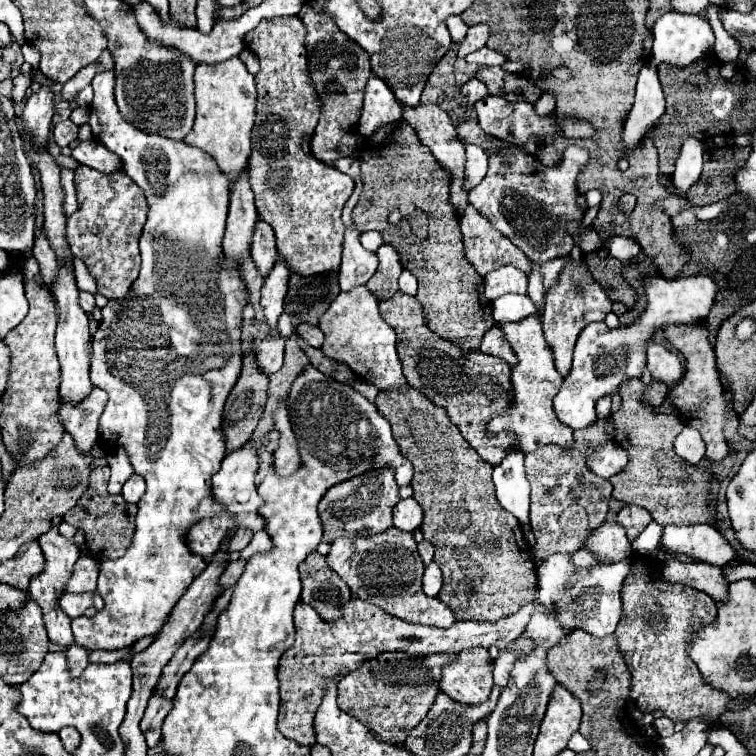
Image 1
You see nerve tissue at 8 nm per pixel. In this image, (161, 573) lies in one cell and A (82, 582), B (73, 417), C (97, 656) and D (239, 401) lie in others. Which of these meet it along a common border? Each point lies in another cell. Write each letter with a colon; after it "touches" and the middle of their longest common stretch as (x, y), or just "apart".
A: touches (97, 576)
B: touches (103, 410)
C: touches (110, 649)
D: touches (223, 408)

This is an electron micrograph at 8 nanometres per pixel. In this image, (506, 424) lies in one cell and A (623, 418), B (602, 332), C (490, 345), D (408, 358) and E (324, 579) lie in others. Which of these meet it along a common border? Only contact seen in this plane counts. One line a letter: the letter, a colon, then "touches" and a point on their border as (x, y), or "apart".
A: apart
B: touches (554, 409)
C: touches (508, 344)
D: touches (503, 412)
E: apart

